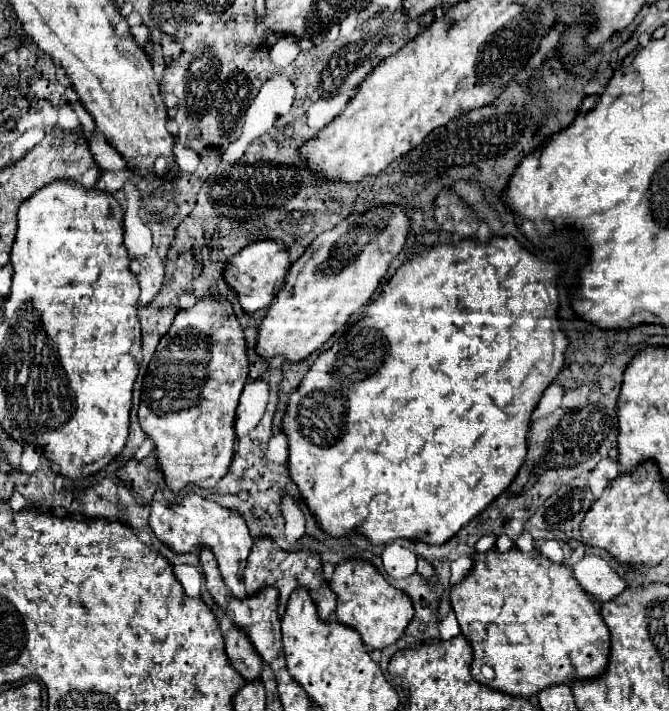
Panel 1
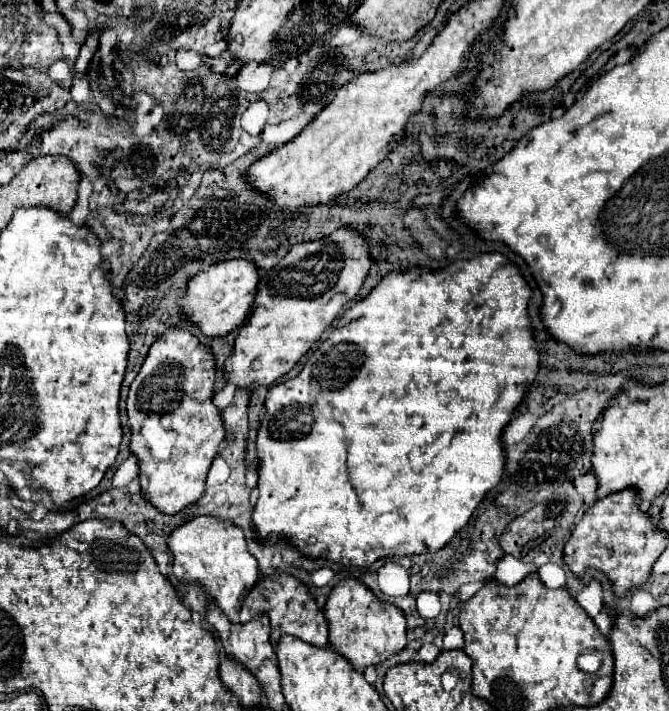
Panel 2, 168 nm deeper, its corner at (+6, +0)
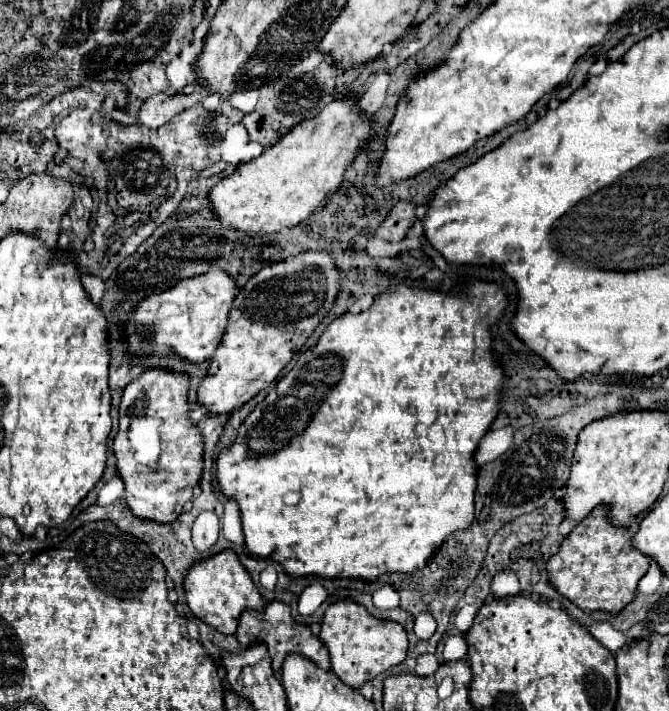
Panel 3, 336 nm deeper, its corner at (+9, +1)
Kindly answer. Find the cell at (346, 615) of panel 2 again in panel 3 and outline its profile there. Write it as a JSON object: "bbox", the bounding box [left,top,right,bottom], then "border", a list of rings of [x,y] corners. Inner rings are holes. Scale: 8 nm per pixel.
{"bbox":[321,601,407,689],"border":[[[337,601],[329,605],[321,625],[321,643],[331,655],[331,669],[349,687],[359,689],[365,681],[399,665],[407,657],[407,633],[399,623],[379,621],[365,607],[353,601]]]}

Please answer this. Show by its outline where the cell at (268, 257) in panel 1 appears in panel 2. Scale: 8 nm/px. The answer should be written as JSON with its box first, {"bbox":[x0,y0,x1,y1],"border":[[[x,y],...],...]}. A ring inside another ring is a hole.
{"bbox":[180,258,260,336],"border":[[[244,258],[224,260],[212,264],[204,272],[198,272],[188,282],[188,292],[180,300],[180,306],[184,308],[188,320],[196,322],[206,336],[224,336],[230,330],[242,326],[246,316],[250,314],[258,290],[258,280],[260,280],[260,268],[254,262]]]}

